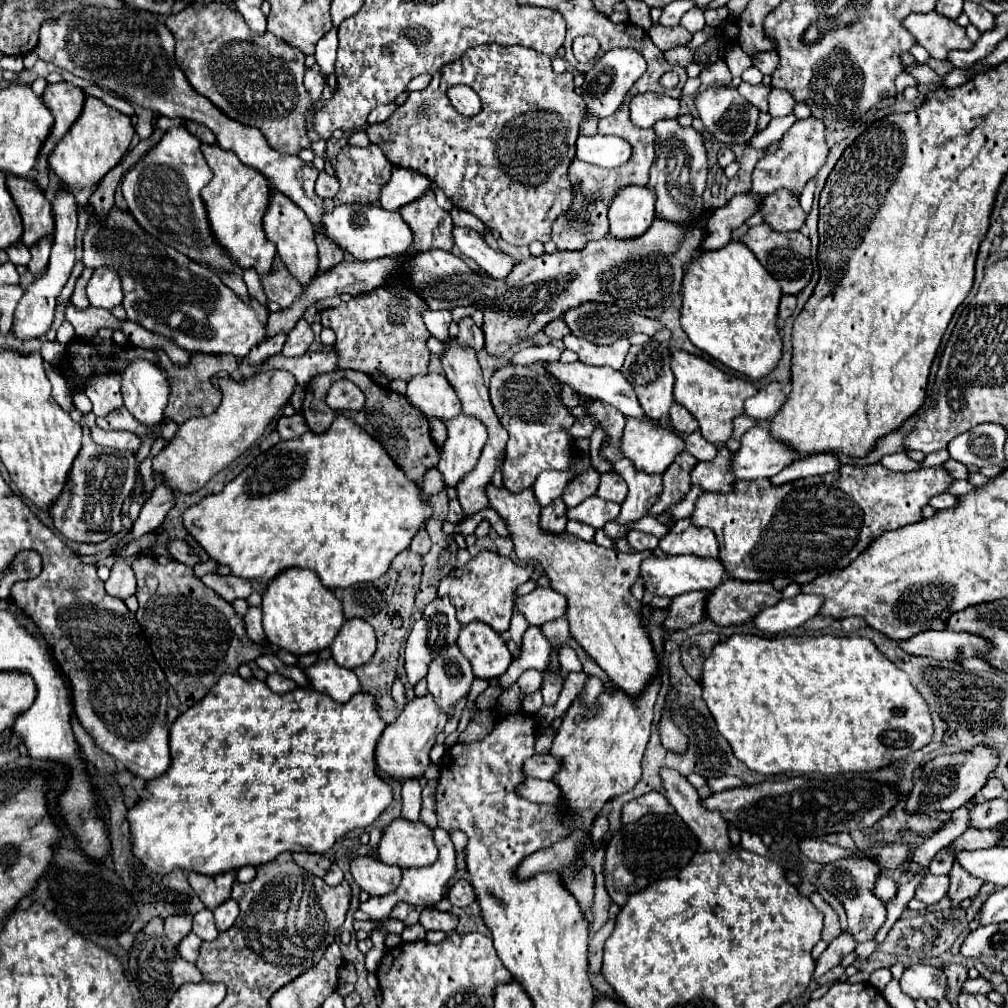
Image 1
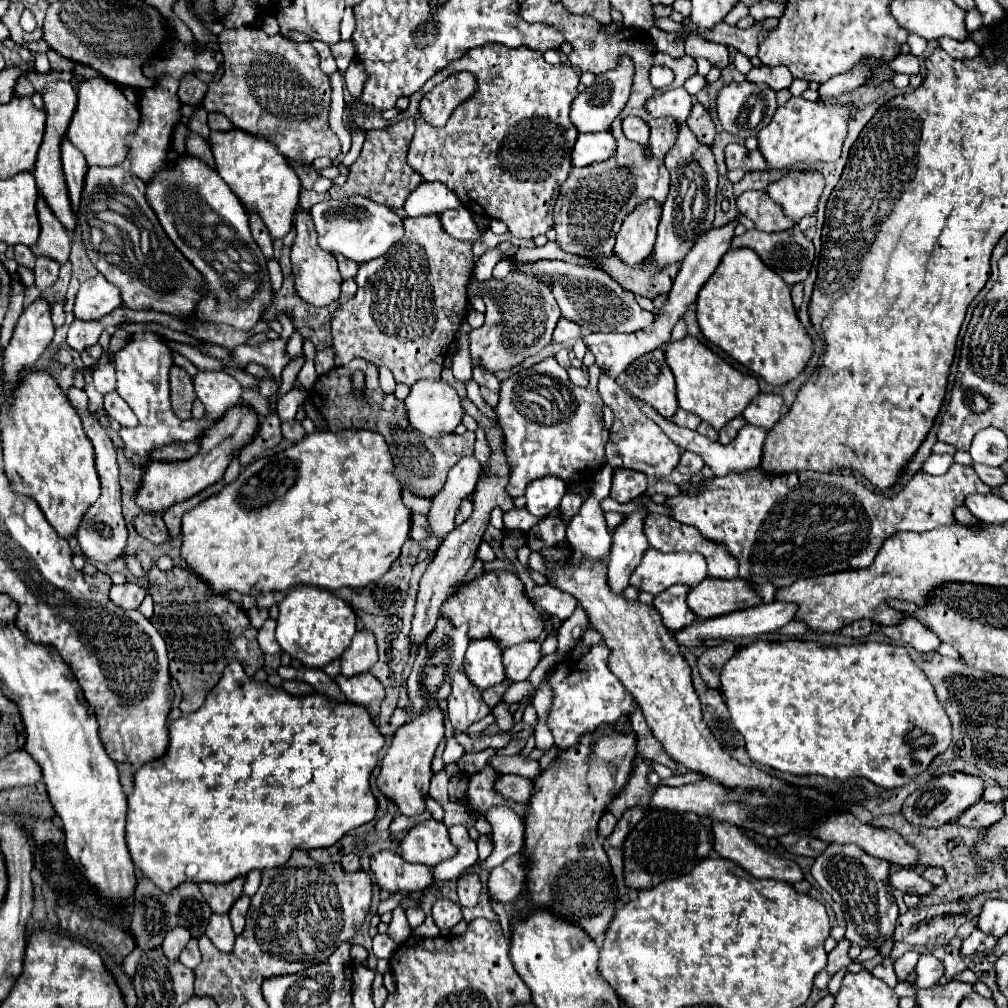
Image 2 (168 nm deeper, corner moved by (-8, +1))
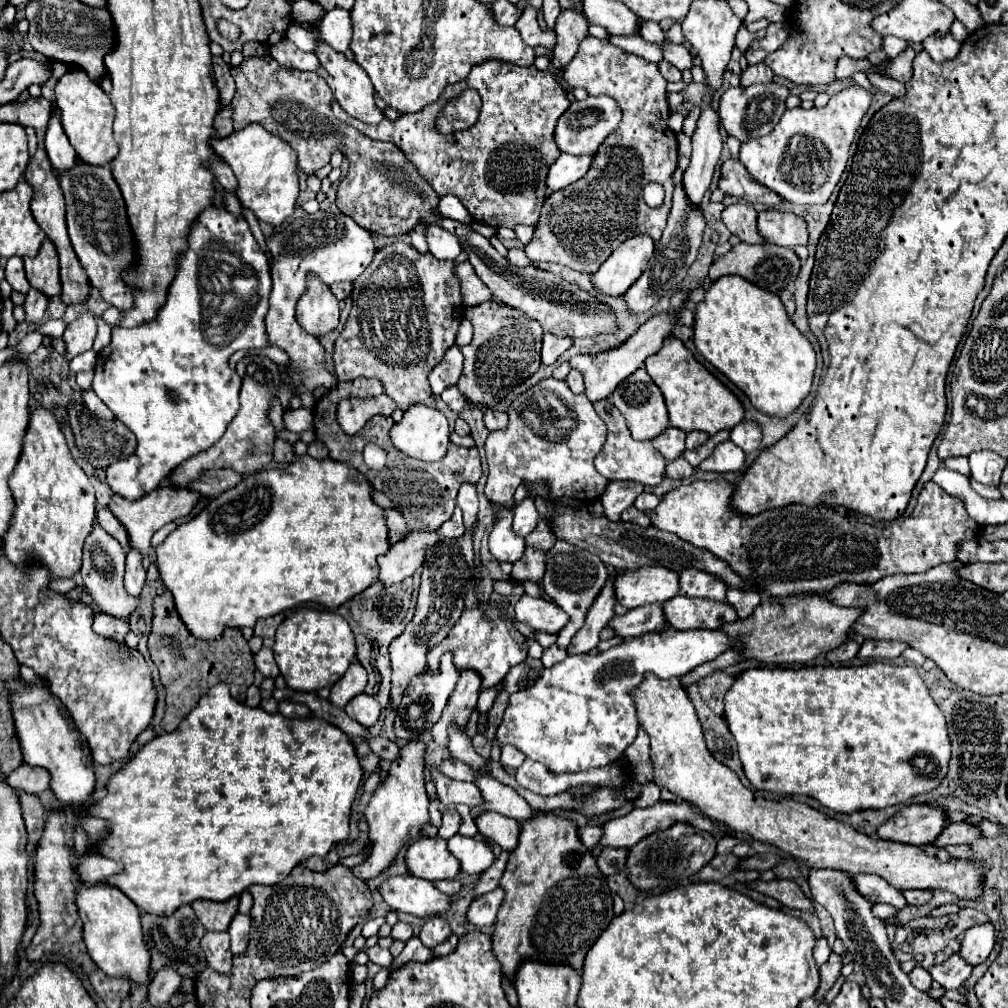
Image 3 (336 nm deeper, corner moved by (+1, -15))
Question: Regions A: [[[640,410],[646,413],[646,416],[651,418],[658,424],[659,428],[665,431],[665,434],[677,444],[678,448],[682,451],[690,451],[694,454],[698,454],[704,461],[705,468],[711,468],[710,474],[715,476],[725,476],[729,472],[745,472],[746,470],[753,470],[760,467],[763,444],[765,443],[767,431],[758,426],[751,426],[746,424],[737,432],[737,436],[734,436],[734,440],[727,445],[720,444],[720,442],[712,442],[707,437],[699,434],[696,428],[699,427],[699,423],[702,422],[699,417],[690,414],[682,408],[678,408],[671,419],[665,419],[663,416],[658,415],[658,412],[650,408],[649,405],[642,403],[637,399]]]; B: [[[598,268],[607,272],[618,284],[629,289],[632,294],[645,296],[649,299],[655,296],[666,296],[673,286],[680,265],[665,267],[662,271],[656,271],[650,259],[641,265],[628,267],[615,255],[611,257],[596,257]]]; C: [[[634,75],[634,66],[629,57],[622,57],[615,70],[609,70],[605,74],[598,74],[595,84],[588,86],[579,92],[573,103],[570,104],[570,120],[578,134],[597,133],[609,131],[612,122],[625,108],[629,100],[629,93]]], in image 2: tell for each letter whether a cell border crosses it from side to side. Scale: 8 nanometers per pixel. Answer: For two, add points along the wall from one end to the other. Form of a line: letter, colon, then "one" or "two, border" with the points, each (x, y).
A: two, border (669, 419), (685, 428), (695, 430)
B: one
C: one

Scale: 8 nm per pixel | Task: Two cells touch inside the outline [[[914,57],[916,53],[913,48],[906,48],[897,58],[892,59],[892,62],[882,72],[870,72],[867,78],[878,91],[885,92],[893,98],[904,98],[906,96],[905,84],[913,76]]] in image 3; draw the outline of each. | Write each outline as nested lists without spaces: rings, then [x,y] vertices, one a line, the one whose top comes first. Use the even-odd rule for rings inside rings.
[[[906,48],[897,58],[892,59],[892,62],[887,65],[887,68],[884,68],[882,71],[883,75],[905,85],[913,76],[912,66],[914,57],[916,57],[916,53],[913,48]]]
[[[870,72],[870,74],[867,74],[867,78],[873,86],[876,86],[878,91],[885,92],[893,98],[904,98],[906,96],[905,85],[884,76],[882,72]]]

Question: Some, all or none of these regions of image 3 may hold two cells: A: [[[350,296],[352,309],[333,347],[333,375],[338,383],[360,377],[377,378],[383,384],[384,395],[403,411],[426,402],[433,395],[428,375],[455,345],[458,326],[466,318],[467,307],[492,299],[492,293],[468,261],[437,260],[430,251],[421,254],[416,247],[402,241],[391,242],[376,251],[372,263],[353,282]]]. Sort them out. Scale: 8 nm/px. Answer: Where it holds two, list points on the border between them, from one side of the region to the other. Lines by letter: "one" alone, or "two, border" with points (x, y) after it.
A: two, border (457, 263), (453, 271), (459, 282), (461, 298), (466, 307)

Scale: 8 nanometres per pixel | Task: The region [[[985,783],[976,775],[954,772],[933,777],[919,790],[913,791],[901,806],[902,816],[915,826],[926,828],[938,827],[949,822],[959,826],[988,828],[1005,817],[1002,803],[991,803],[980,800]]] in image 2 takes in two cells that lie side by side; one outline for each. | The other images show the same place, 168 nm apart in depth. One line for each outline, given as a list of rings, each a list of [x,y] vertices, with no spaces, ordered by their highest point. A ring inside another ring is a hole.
[[[962,772],[945,773],[942,776],[933,777],[906,798],[901,806],[902,816],[909,824],[926,828],[954,822],[962,812],[965,812],[965,809],[980,800],[985,786],[983,779]]]
[[[978,800],[962,812],[954,824],[964,827],[988,828],[1005,817],[1002,803],[991,803]]]

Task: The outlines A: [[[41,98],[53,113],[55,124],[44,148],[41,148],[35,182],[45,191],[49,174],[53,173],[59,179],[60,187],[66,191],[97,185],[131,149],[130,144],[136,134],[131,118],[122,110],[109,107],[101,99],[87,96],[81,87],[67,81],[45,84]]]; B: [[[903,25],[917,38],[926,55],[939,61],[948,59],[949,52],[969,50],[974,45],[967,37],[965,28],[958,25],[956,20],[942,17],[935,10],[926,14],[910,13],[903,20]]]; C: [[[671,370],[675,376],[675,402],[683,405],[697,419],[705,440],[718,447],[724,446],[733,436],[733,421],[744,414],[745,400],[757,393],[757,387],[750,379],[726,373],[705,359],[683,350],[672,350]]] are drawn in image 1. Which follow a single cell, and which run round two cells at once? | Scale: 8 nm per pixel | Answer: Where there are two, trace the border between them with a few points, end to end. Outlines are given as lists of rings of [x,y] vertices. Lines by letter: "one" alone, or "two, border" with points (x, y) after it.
A: two, border (88, 96), (84, 100), (84, 105), (77, 119), (48, 153), (46, 163), (50, 172)
B: one
C: one

